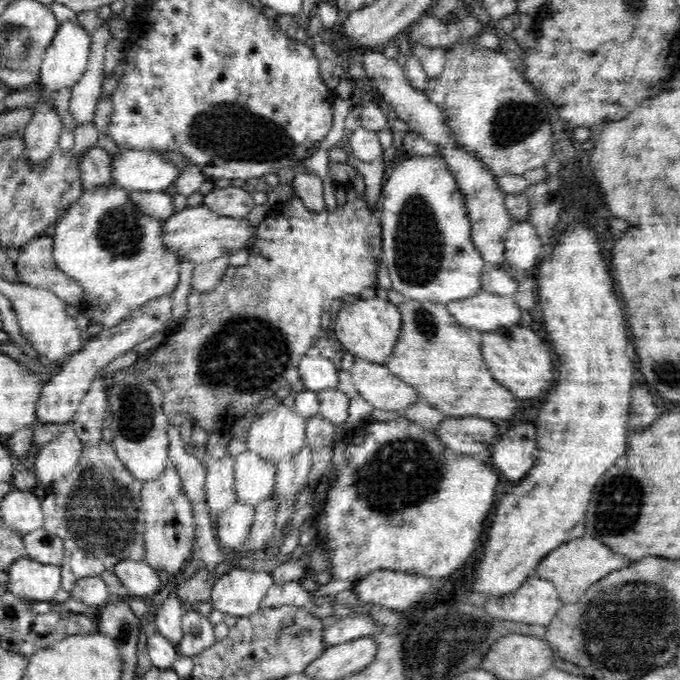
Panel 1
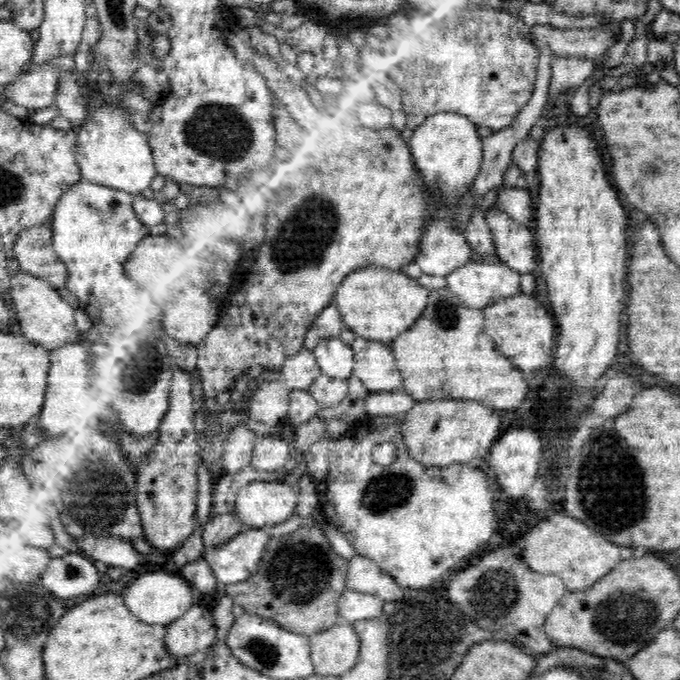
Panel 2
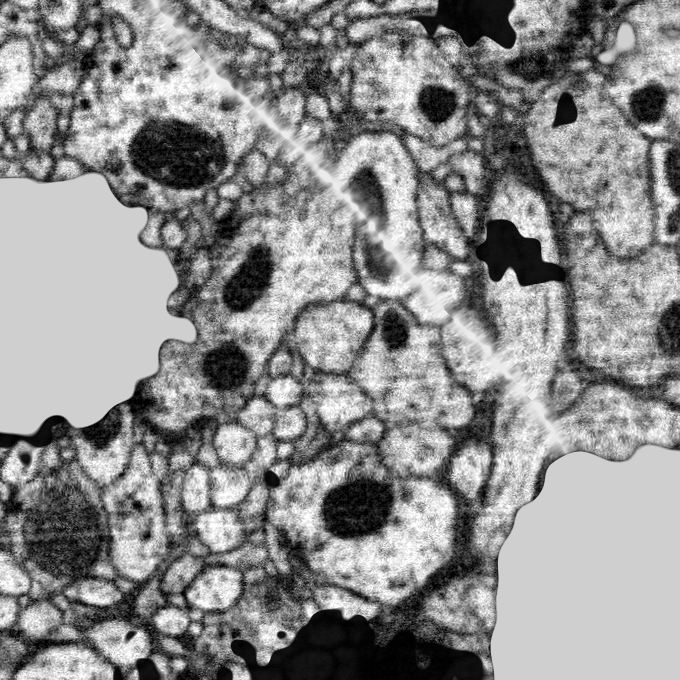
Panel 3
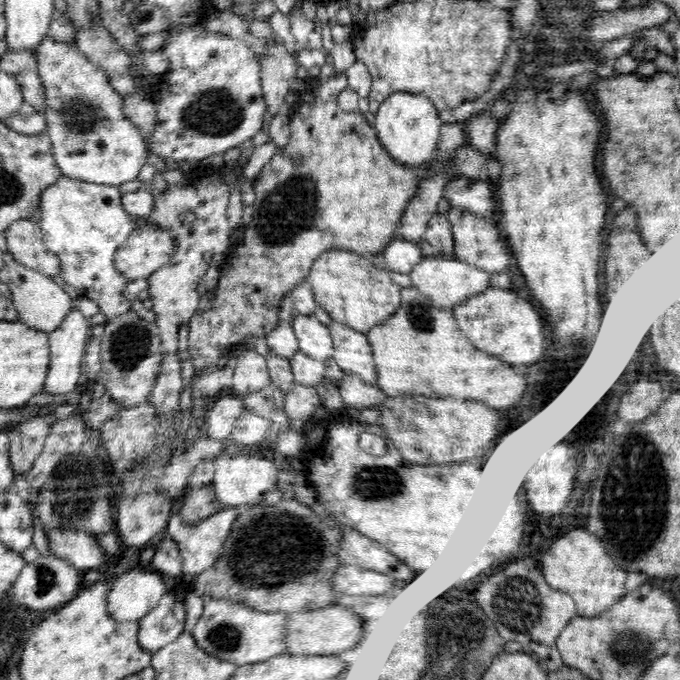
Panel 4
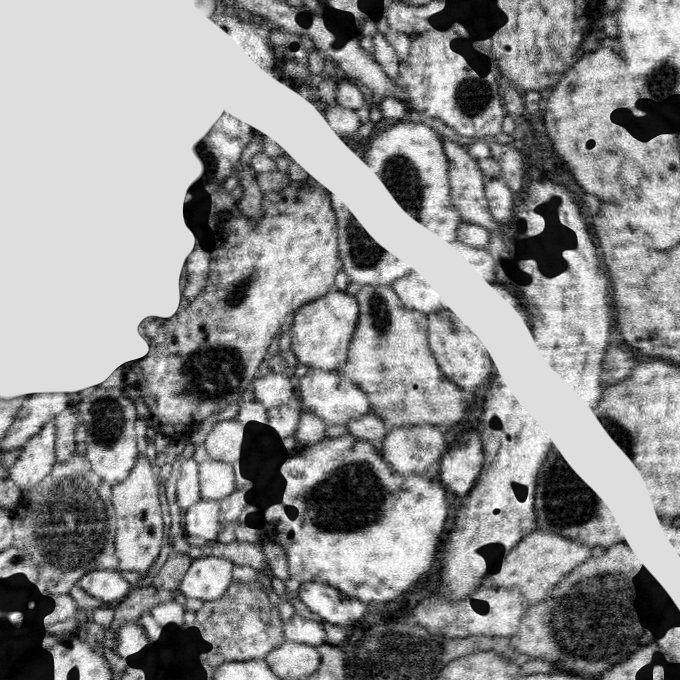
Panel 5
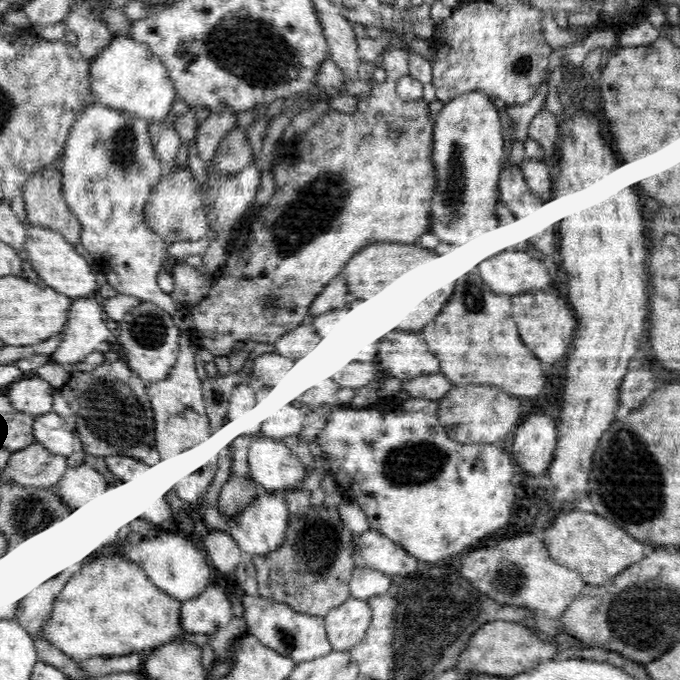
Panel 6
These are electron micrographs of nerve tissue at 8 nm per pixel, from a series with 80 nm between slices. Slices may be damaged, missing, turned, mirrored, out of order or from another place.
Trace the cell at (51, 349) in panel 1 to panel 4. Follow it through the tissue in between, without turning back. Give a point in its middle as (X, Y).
(41, 304)

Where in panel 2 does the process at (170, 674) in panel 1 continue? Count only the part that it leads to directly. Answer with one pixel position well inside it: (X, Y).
(195, 630)

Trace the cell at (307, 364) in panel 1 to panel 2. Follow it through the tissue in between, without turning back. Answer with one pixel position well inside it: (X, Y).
(335, 360)

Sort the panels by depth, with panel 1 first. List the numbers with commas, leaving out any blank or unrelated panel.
1, 5, 3, 6, 2, 4

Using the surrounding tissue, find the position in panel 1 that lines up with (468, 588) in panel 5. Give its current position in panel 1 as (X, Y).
(515, 571)

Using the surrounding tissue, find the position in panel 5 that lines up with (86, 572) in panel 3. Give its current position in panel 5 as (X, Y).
(91, 563)

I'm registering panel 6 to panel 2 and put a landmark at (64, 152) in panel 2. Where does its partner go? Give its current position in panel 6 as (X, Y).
(70, 66)

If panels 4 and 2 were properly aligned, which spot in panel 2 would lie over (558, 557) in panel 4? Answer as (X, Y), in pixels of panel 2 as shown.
(538, 538)

